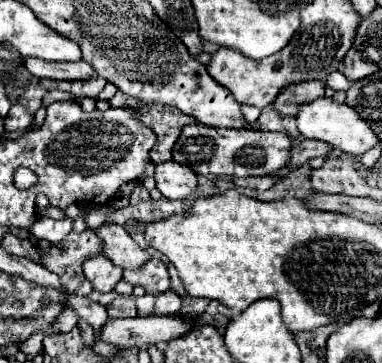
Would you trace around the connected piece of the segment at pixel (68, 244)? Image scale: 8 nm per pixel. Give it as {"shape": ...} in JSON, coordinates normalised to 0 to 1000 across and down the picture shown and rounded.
{"shape":[[[181,639],[160,667],[134,672],[123,694],[102,689],[107,722],[123,744],[160,766],[165,793],[196,815],[228,815],[243,793],[228,793],[228,766],[217,755],[223,705],[259,700],[264,667],[249,639]]]}

